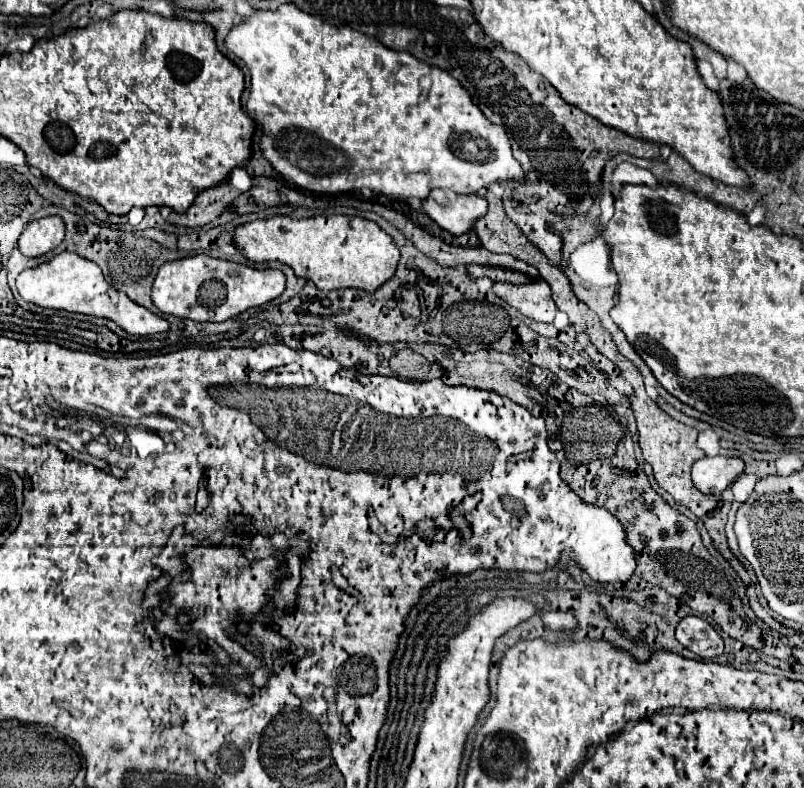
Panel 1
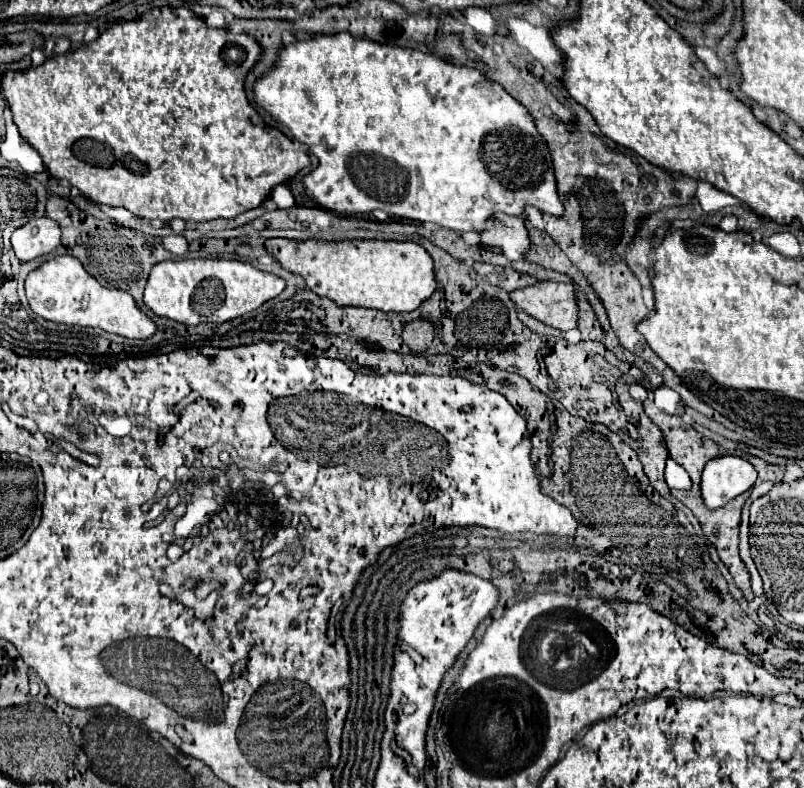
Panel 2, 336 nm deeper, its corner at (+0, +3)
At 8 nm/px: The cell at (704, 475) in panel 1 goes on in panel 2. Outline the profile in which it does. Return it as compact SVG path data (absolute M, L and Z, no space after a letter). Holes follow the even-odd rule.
M739 456L713 458L701 478L701 494L705 504L715 510L747 492L757 480L757 470L751 462Z

